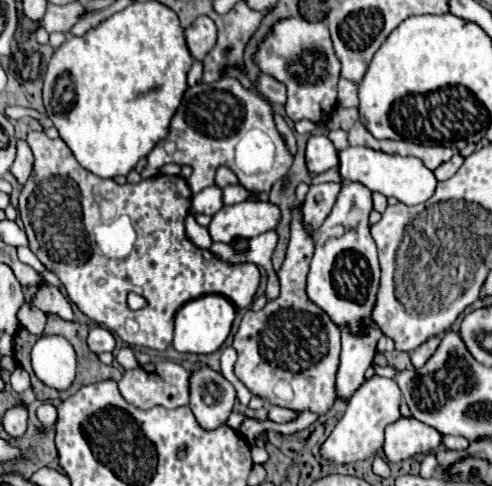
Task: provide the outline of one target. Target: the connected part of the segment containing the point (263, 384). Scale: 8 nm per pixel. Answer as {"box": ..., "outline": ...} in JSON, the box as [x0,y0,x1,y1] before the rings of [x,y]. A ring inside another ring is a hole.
{"box":[233,208,339,412],"outline":[[[293,208],[291,240],[283,266],[277,272],[281,292],[255,314],[245,314],[233,338],[237,350],[235,376],[255,394],[275,406],[295,412],[327,412],[335,402],[335,374],[339,366],[339,328],[331,318],[309,302],[305,278],[313,256],[313,238],[301,224],[299,208]]]}

